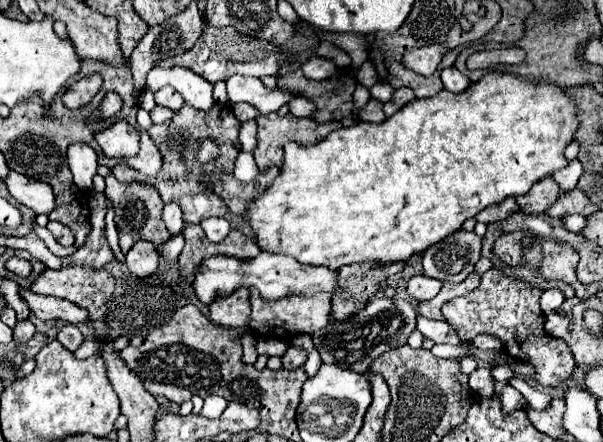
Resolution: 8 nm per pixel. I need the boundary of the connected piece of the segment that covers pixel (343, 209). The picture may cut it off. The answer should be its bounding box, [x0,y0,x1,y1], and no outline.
[249,72,579,268]

